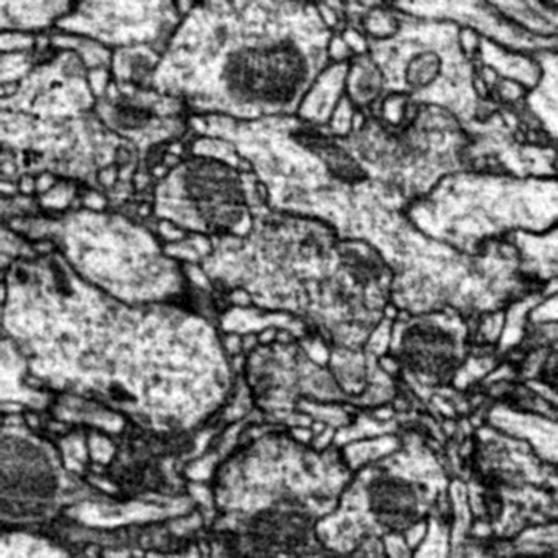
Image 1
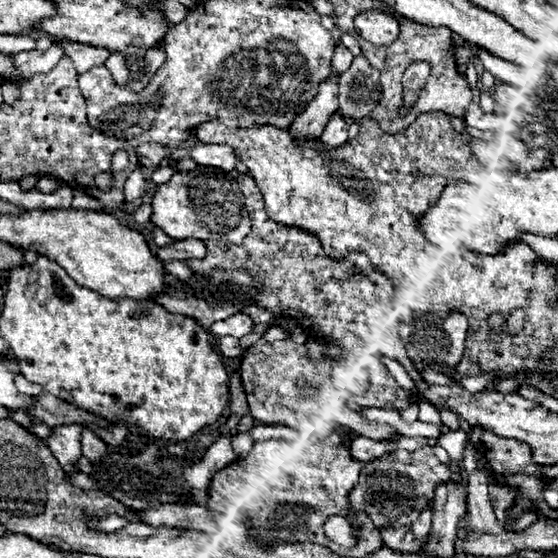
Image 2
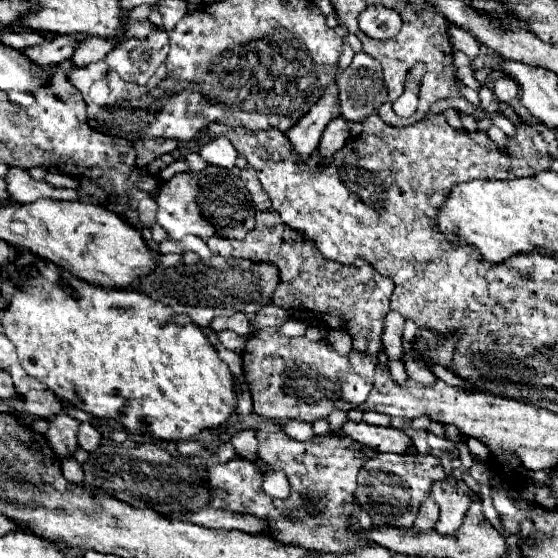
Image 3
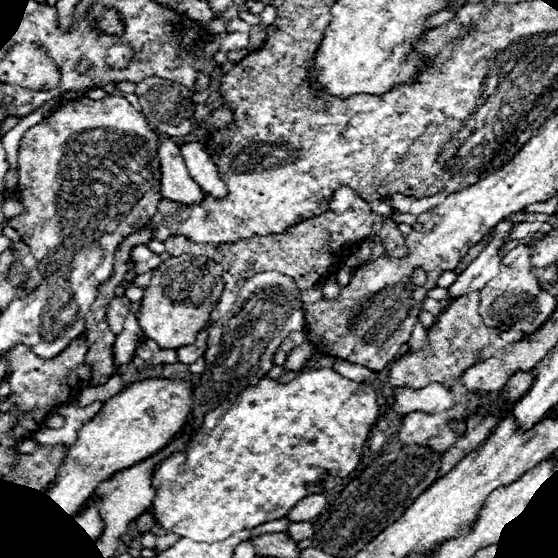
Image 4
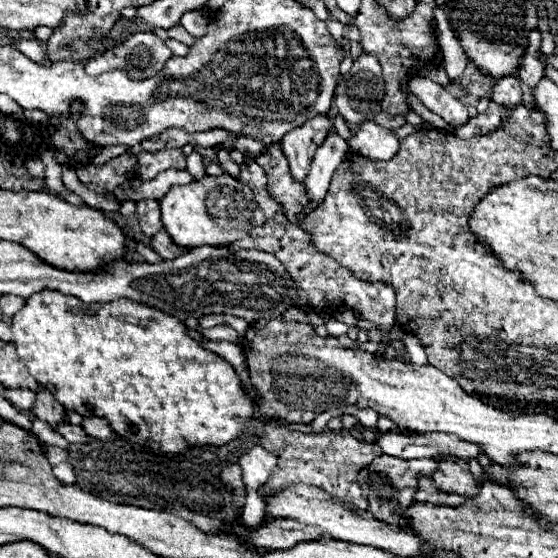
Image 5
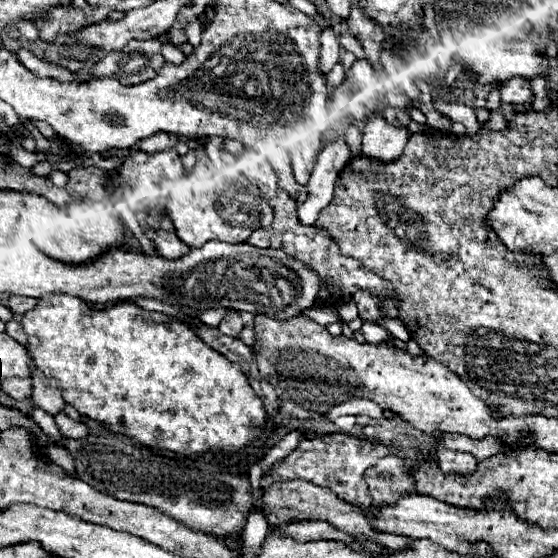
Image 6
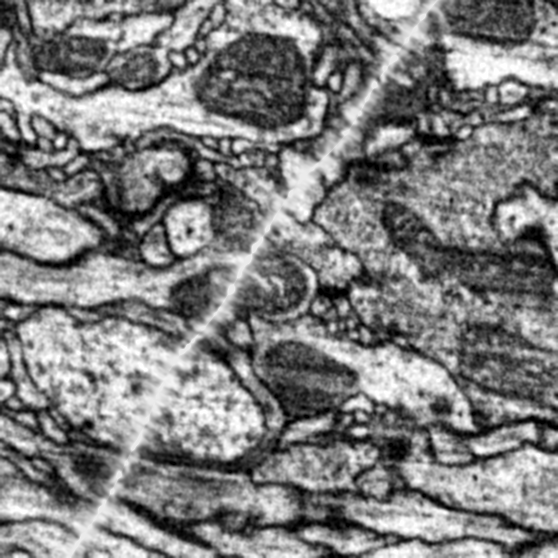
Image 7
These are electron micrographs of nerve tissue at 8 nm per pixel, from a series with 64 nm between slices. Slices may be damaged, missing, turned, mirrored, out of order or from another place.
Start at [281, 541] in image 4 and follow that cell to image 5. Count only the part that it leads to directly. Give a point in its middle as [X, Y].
[46, 407]

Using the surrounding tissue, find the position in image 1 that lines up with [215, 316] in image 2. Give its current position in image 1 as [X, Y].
[218, 312]

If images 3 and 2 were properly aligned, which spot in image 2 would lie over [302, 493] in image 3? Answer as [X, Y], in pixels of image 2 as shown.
[304, 488]

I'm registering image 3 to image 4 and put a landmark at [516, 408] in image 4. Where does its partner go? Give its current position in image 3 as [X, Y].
[302, 548]

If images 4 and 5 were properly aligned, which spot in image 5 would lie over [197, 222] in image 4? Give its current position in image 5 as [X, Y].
[281, 179]

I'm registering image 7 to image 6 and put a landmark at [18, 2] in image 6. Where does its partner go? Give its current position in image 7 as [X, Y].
[22, 3]

